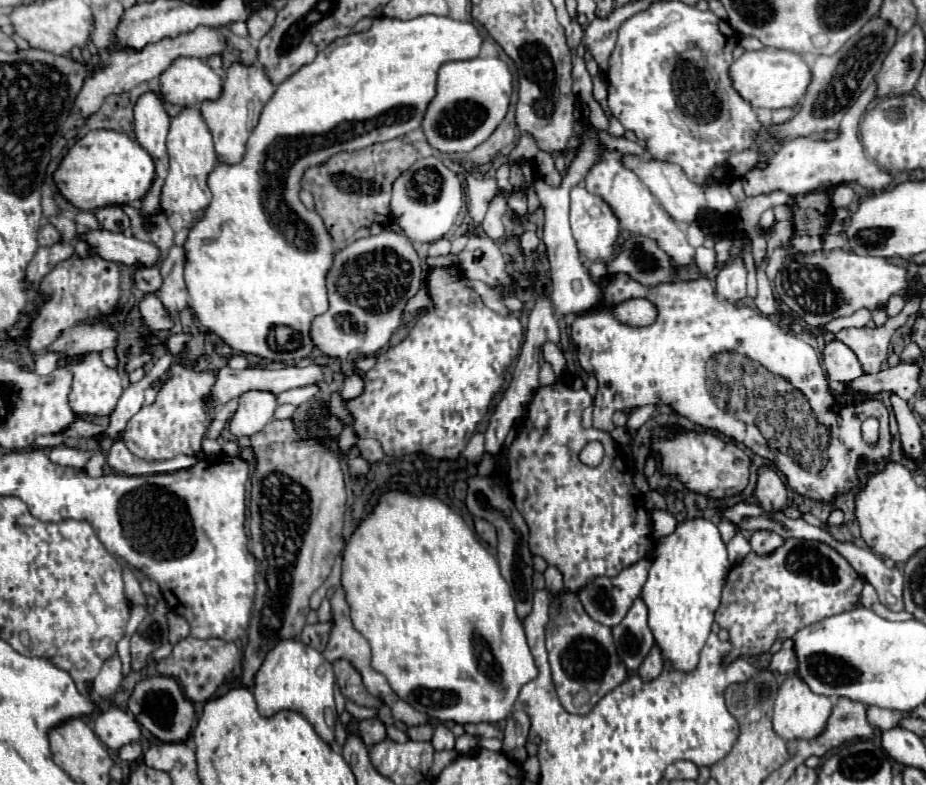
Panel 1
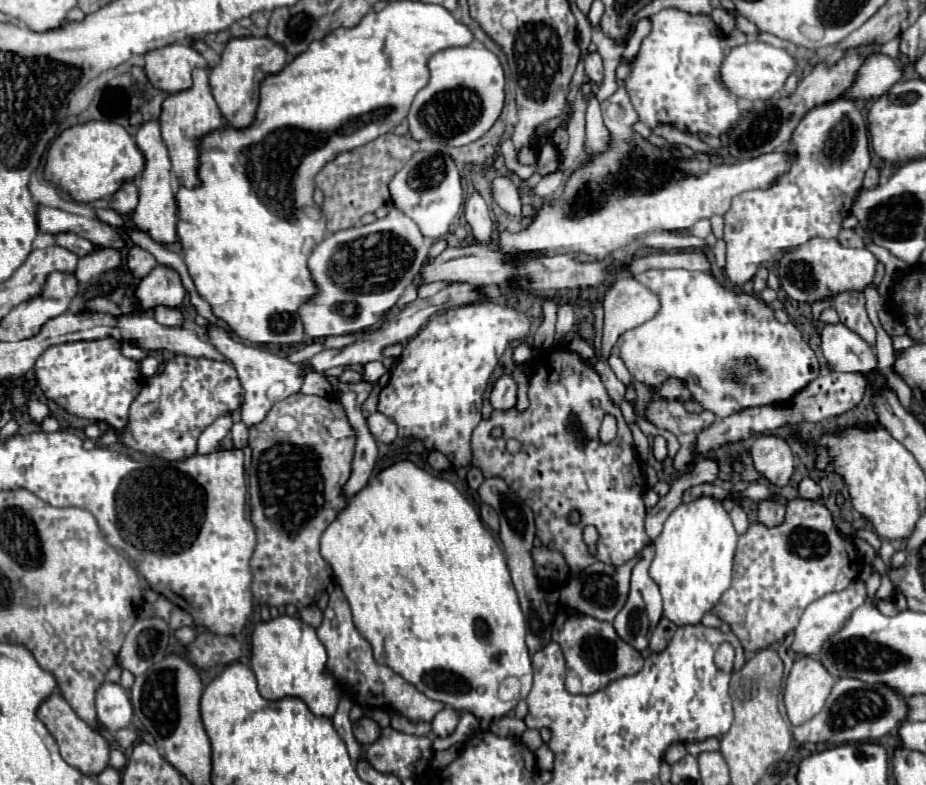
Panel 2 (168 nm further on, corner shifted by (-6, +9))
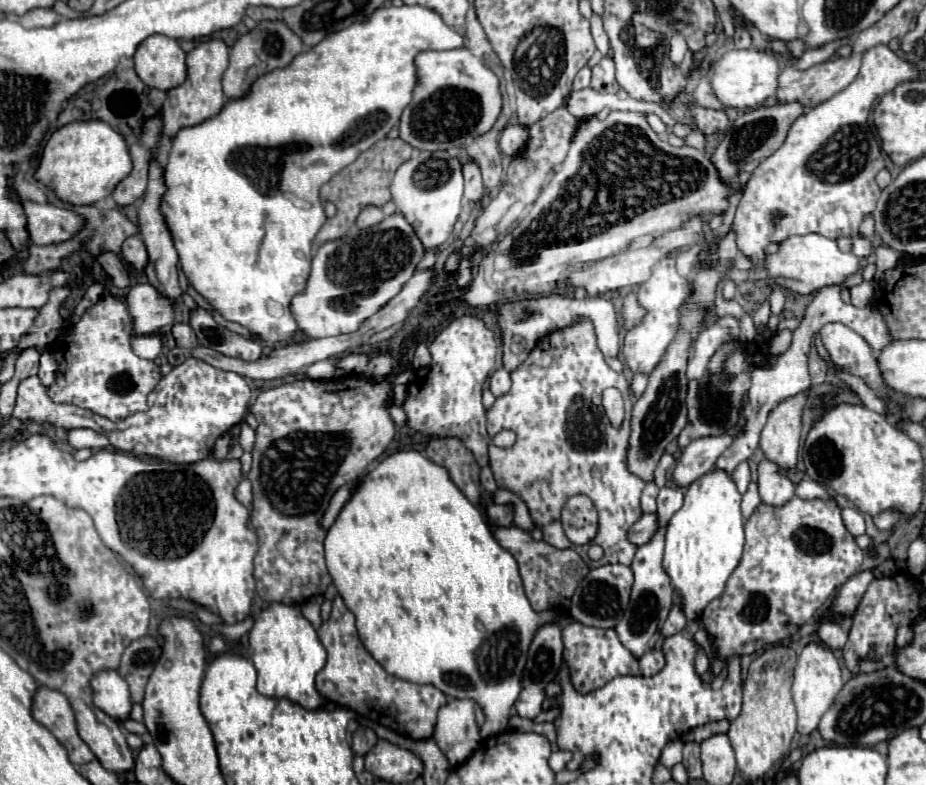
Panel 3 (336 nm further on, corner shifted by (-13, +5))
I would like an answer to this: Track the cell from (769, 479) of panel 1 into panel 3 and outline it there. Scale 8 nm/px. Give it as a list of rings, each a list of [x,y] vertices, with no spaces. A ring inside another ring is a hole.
[[[804,391],[776,405],[762,429],[760,449],[764,451],[766,459],[778,463],[782,469],[790,469],[796,465],[806,397],[808,395]]]

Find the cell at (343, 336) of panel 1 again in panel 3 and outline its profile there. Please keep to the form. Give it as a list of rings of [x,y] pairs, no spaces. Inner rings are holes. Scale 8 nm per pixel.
[[[400,213],[386,217],[382,223],[374,225],[370,229],[358,231],[354,237],[342,237],[342,239],[324,243],[312,257],[312,271],[310,271],[308,283],[304,287],[304,293],[298,293],[290,305],[298,327],[310,339],[332,337],[332,335],[356,331],[364,319],[374,315],[380,307],[384,307],[402,289],[402,285],[414,275],[416,263],[420,261],[422,255],[424,255],[424,247],[422,247],[420,239],[416,237],[412,225]]]

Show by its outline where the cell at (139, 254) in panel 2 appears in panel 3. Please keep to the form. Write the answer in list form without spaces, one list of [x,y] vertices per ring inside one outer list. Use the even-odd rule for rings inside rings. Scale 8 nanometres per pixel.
[[[132,235],[122,243],[122,257],[126,263],[130,263],[134,269],[144,269],[148,263],[148,253],[140,237]]]

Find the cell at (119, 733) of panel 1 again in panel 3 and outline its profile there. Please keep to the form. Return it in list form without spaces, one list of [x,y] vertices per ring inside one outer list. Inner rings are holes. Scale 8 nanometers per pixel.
[[[100,671],[90,679],[92,699],[98,709],[116,721],[124,721],[130,715],[132,701],[128,683],[118,675],[118,671]]]

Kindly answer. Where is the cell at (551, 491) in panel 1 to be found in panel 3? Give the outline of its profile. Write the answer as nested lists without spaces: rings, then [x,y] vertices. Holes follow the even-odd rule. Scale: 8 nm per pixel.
[[[580,319],[578,323],[572,323],[564,329],[556,329],[552,333],[544,335],[536,343],[536,347],[530,351],[526,361],[520,363],[518,369],[514,369],[510,373],[512,389],[504,397],[496,399],[496,403],[486,411],[486,419],[488,419],[488,433],[492,437],[502,429],[512,429],[516,433],[516,443],[510,449],[500,449],[500,447],[490,445],[490,467],[492,467],[498,487],[516,491],[516,495],[528,505],[530,517],[536,523],[536,527],[542,529],[546,543],[550,543],[556,549],[574,549],[586,561],[586,565],[590,569],[606,565],[606,563],[630,565],[632,557],[636,553],[636,545],[632,545],[628,541],[628,529],[642,517],[640,493],[646,487],[646,483],[640,477],[632,475],[626,469],[626,449],[628,449],[630,413],[632,413],[630,385],[628,385],[628,381],[624,381],[624,389],[622,389],[622,397],[626,403],[626,419],[622,423],[622,429],[614,429],[608,423],[604,409],[592,401],[594,395],[590,391],[596,387],[594,385],[590,387],[586,381],[582,381],[582,375],[578,375],[578,373],[582,373],[582,369],[576,369],[576,365],[578,365],[576,351],[580,351],[580,349],[576,349],[578,341],[592,339],[592,337],[588,337],[588,333],[580,333],[580,325],[584,325],[584,321],[588,321],[588,319]],[[578,493],[588,495],[596,503],[596,509],[600,515],[600,529],[598,529],[596,539],[592,541],[604,549],[604,557],[600,561],[592,561],[588,557],[590,545],[574,545],[566,539],[566,535],[562,531],[560,509],[568,497],[578,495]]]

